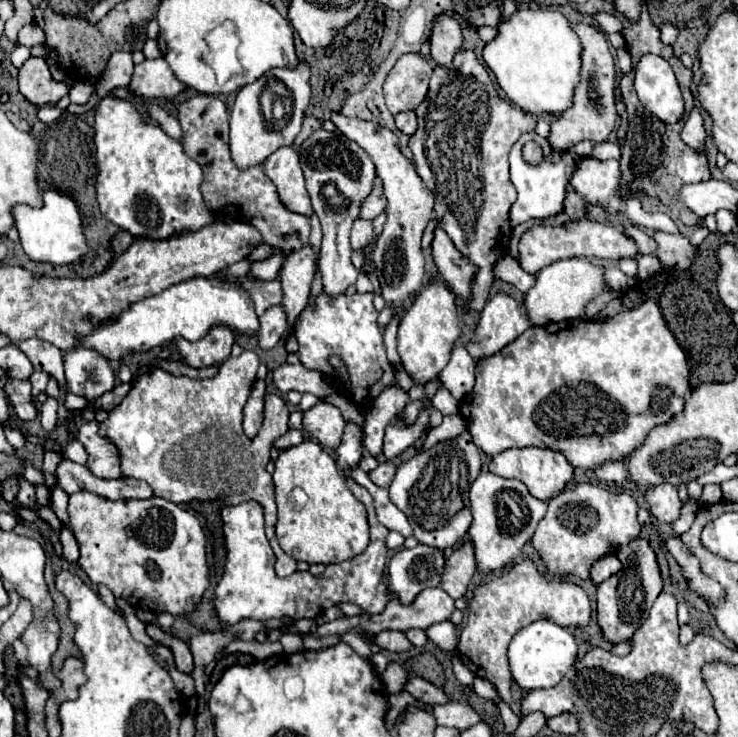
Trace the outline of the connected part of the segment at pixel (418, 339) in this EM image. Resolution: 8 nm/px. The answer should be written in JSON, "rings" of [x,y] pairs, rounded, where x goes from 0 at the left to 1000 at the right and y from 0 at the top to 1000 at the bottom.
{"rings":[[[584,379],[565,400],[562,411],[551,419],[538,449],[538,476],[549,503],[562,520],[579,520],[608,493],[611,474],[625,455],[622,419],[617,414],[617,398],[598,379]]]}

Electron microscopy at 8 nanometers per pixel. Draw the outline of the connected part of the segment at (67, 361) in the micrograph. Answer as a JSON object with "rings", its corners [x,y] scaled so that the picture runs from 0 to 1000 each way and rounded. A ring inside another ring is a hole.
{"rings":[[[102,471],[85,482],[88,514],[96,533],[110,536],[121,544],[137,539],[156,525],[156,503],[150,493],[126,474]],[[123,506],[131,509],[131,517],[123,517]]]}

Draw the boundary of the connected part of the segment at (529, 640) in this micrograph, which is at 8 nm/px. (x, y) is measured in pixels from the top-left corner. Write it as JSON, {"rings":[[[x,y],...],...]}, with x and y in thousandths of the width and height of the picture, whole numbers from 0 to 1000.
{"rings":[[[725,843],[717,851],[709,851],[690,875],[690,902],[692,916],[706,935],[736,935],[752,932],[763,916],[779,902],[782,897],[782,872],[771,853],[752,848],[749,843]]]}

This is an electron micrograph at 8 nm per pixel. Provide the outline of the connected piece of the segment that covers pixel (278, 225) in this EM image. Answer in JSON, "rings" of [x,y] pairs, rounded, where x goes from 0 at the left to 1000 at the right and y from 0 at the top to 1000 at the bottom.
{"rings":[[[264,129],[240,145],[240,161],[248,178],[248,205],[275,229],[278,243],[272,248],[272,262],[286,289],[340,303],[356,319],[359,330],[381,335],[389,343],[419,332],[419,294],[397,289],[381,275],[373,251],[356,232],[356,224],[324,229],[316,221],[310,208],[310,151],[299,134],[289,129]]]}

